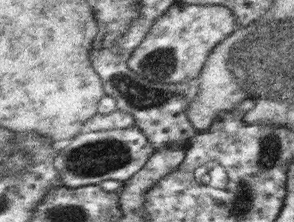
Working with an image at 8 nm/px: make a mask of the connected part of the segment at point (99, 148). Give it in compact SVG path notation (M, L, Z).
M138 125L104 131L85 130L74 139L57 141L54 147L59 151L56 165L62 184L71 188L97 185L105 180L126 182L141 172L157 151L155 143Z

